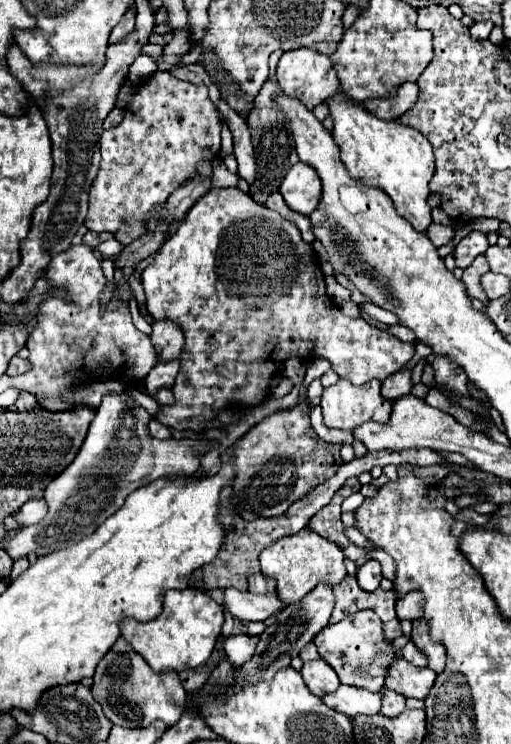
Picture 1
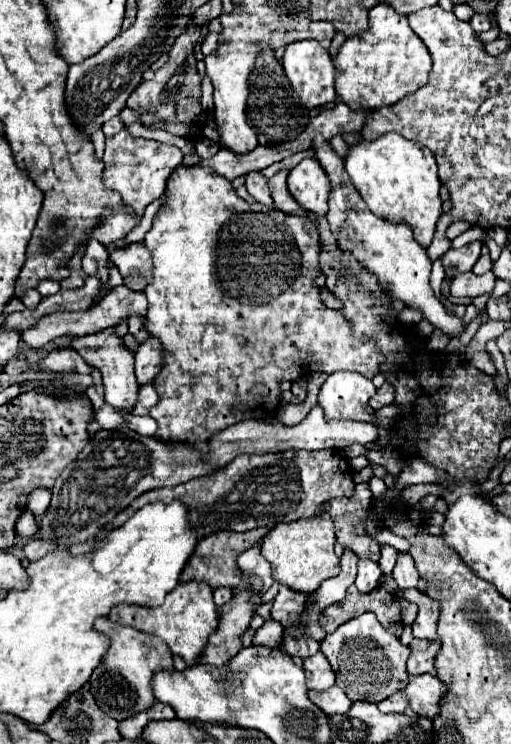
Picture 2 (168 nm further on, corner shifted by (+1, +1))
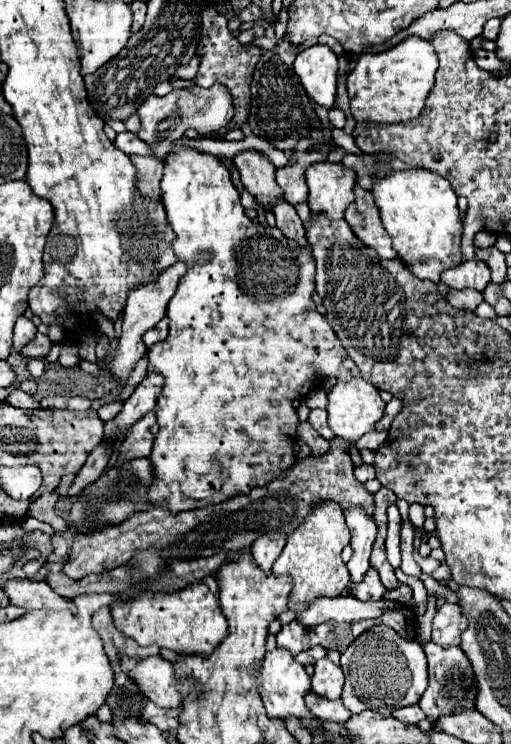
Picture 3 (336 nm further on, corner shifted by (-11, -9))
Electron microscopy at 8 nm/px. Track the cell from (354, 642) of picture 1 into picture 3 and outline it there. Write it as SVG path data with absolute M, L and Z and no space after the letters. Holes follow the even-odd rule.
M378 626L378 632L366 630L360 634L342 654L340 664L342 672L346 674L342 702L352 714L418 704L428 686L428 670L422 644L416 640L404 640L388 626Z

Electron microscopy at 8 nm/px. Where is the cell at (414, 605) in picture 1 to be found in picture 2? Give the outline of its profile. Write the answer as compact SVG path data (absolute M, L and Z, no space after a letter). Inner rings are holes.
M398 554L398 562L394 566L394 572L392 572L396 584L400 586L400 590L406 590L406 588L416 588L418 586L418 570L414 566L414 560L410 556L402 556Z

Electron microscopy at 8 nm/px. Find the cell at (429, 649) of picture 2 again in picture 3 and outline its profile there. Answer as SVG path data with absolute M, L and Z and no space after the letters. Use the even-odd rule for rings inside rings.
M434 642L424 644L424 652L428 658L428 674L430 674L430 684L426 692L422 694L418 706L424 710L428 722L432 728L436 728L436 720L448 712L464 712L464 710L474 710L476 704L476 676L472 672L472 664L464 650L460 646L448 646L442 648Z

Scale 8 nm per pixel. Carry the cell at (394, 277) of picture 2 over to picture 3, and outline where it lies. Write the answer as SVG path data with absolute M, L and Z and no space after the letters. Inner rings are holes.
M356 186L354 188L356 200L346 208L346 220L354 234L370 248L378 252L380 258L398 258L398 254L392 248L392 240L388 232L384 230L378 214L378 206L374 202L372 192Z

